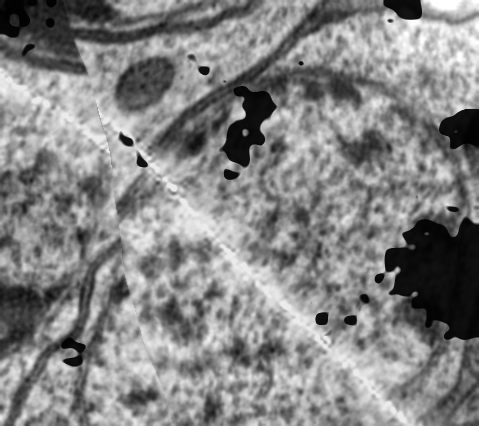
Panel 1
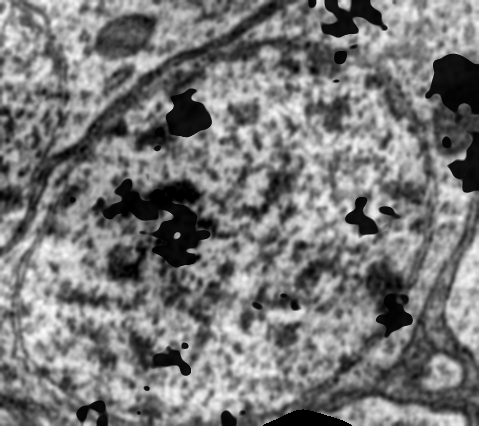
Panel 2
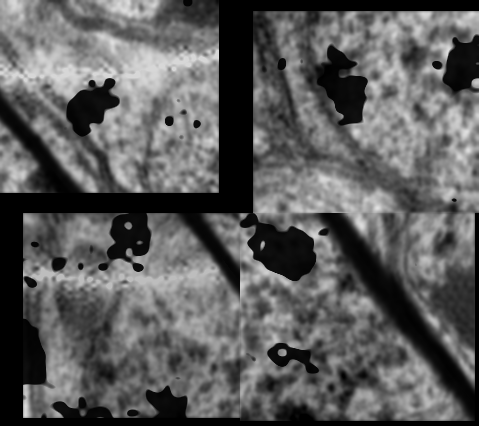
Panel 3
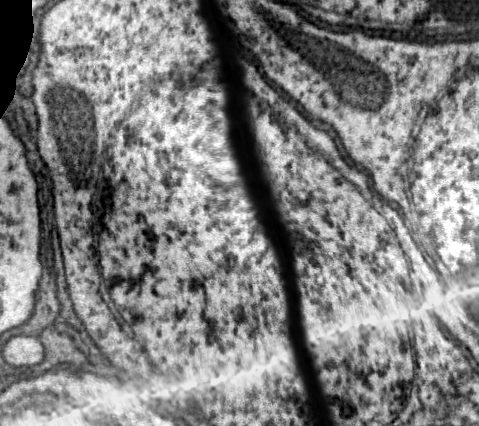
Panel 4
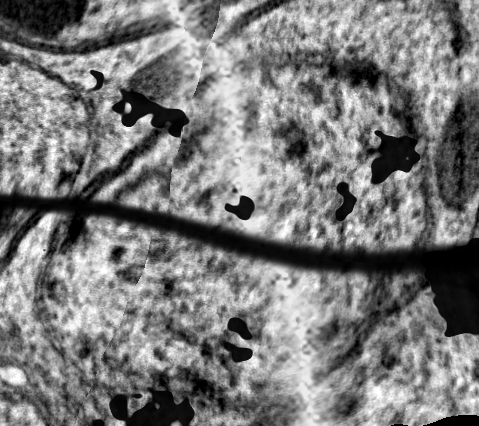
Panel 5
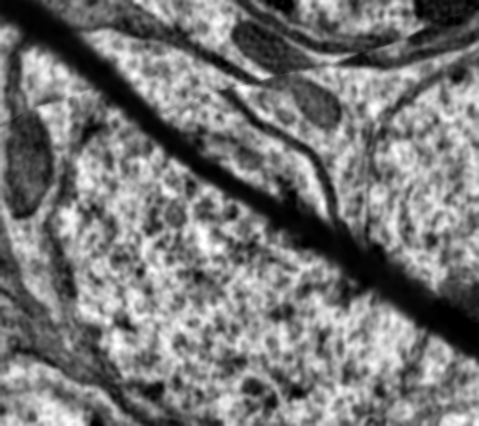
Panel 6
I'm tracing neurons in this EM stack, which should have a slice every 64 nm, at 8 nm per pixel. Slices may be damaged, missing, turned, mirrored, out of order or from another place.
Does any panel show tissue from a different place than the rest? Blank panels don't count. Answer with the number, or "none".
none

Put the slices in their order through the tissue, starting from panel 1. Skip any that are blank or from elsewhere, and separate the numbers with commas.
1, 2, 3, 4, 5, 6

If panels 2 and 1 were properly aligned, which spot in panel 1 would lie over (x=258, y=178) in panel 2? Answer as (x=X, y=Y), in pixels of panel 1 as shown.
(x=287, y=221)

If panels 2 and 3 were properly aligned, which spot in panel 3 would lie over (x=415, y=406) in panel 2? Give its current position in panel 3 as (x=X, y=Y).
(x=278, y=179)

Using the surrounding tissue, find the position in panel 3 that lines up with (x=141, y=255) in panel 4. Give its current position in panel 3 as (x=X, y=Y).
(x=353, y=42)

